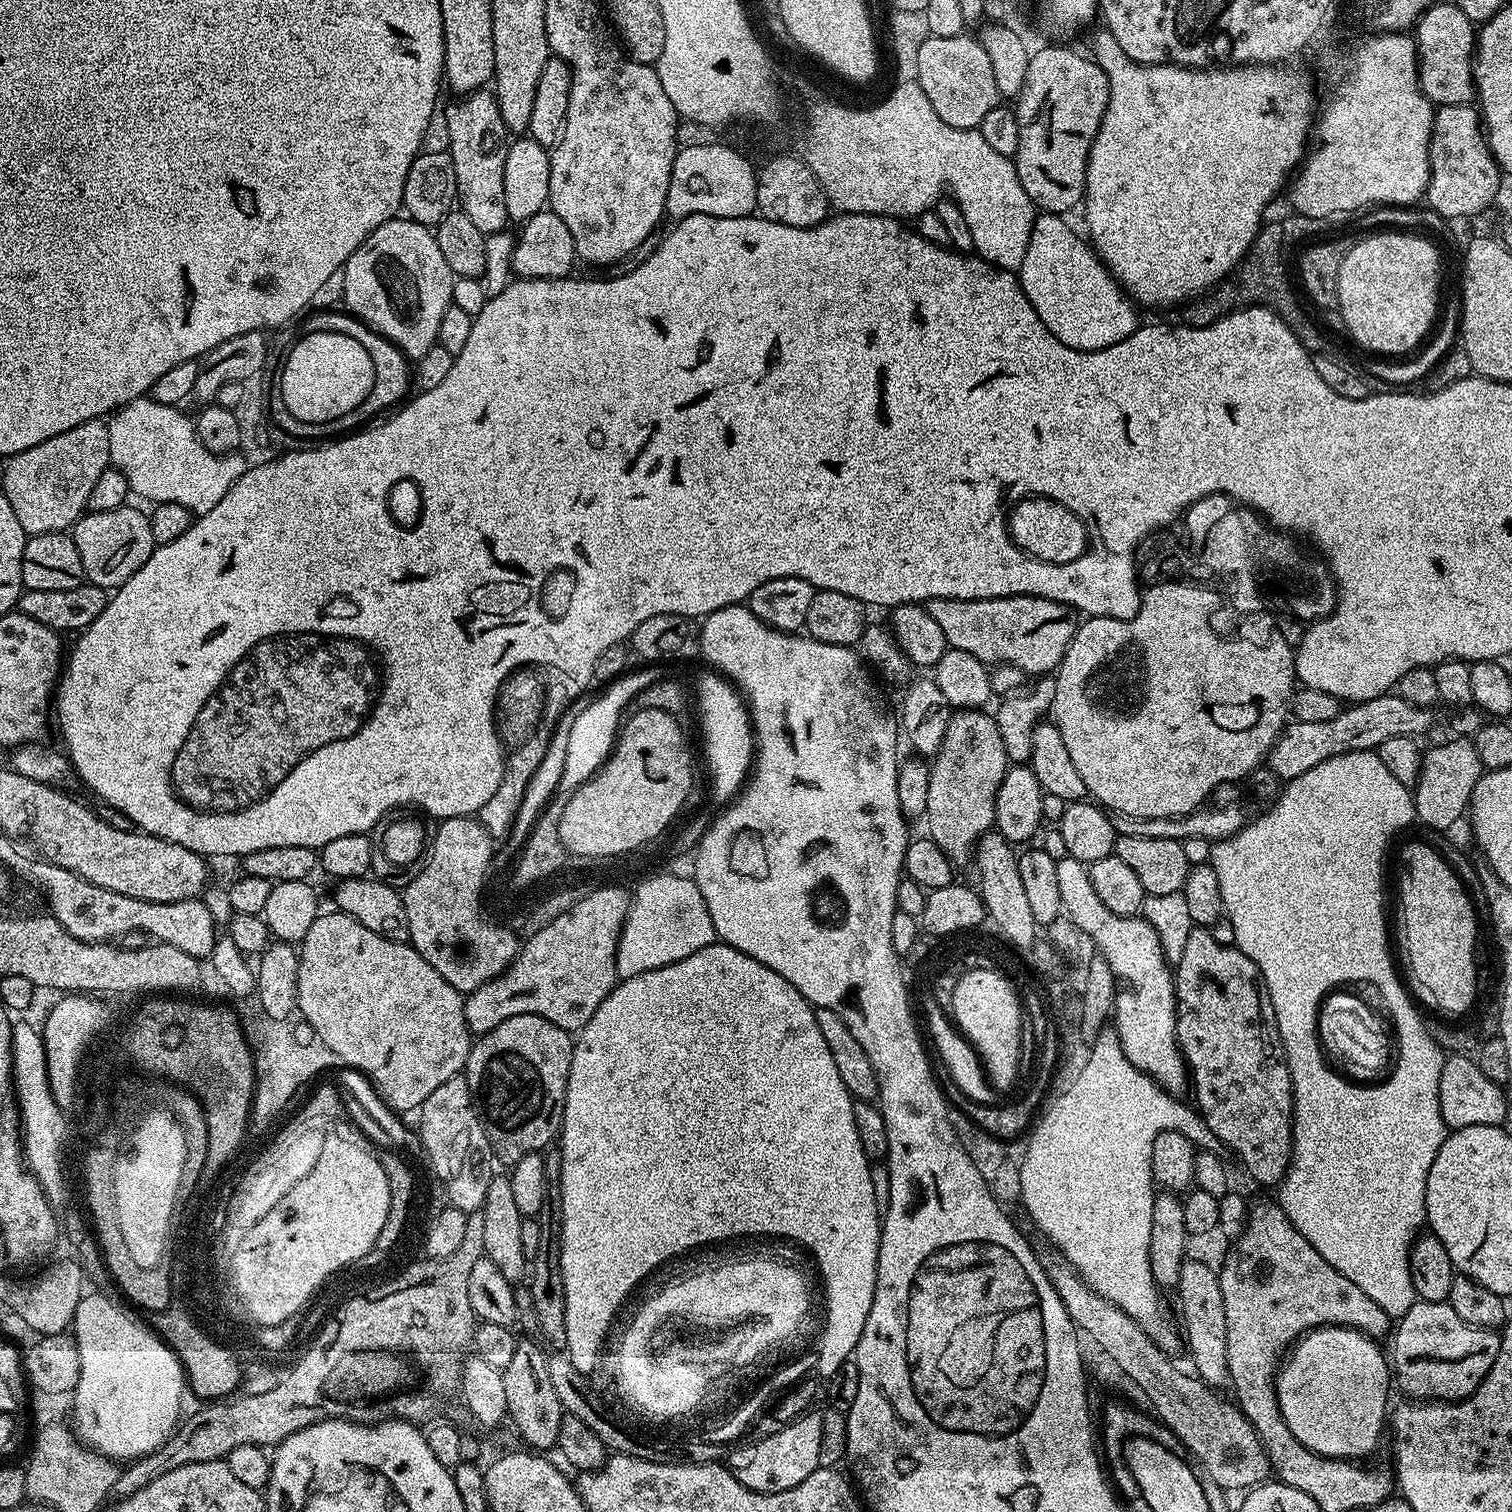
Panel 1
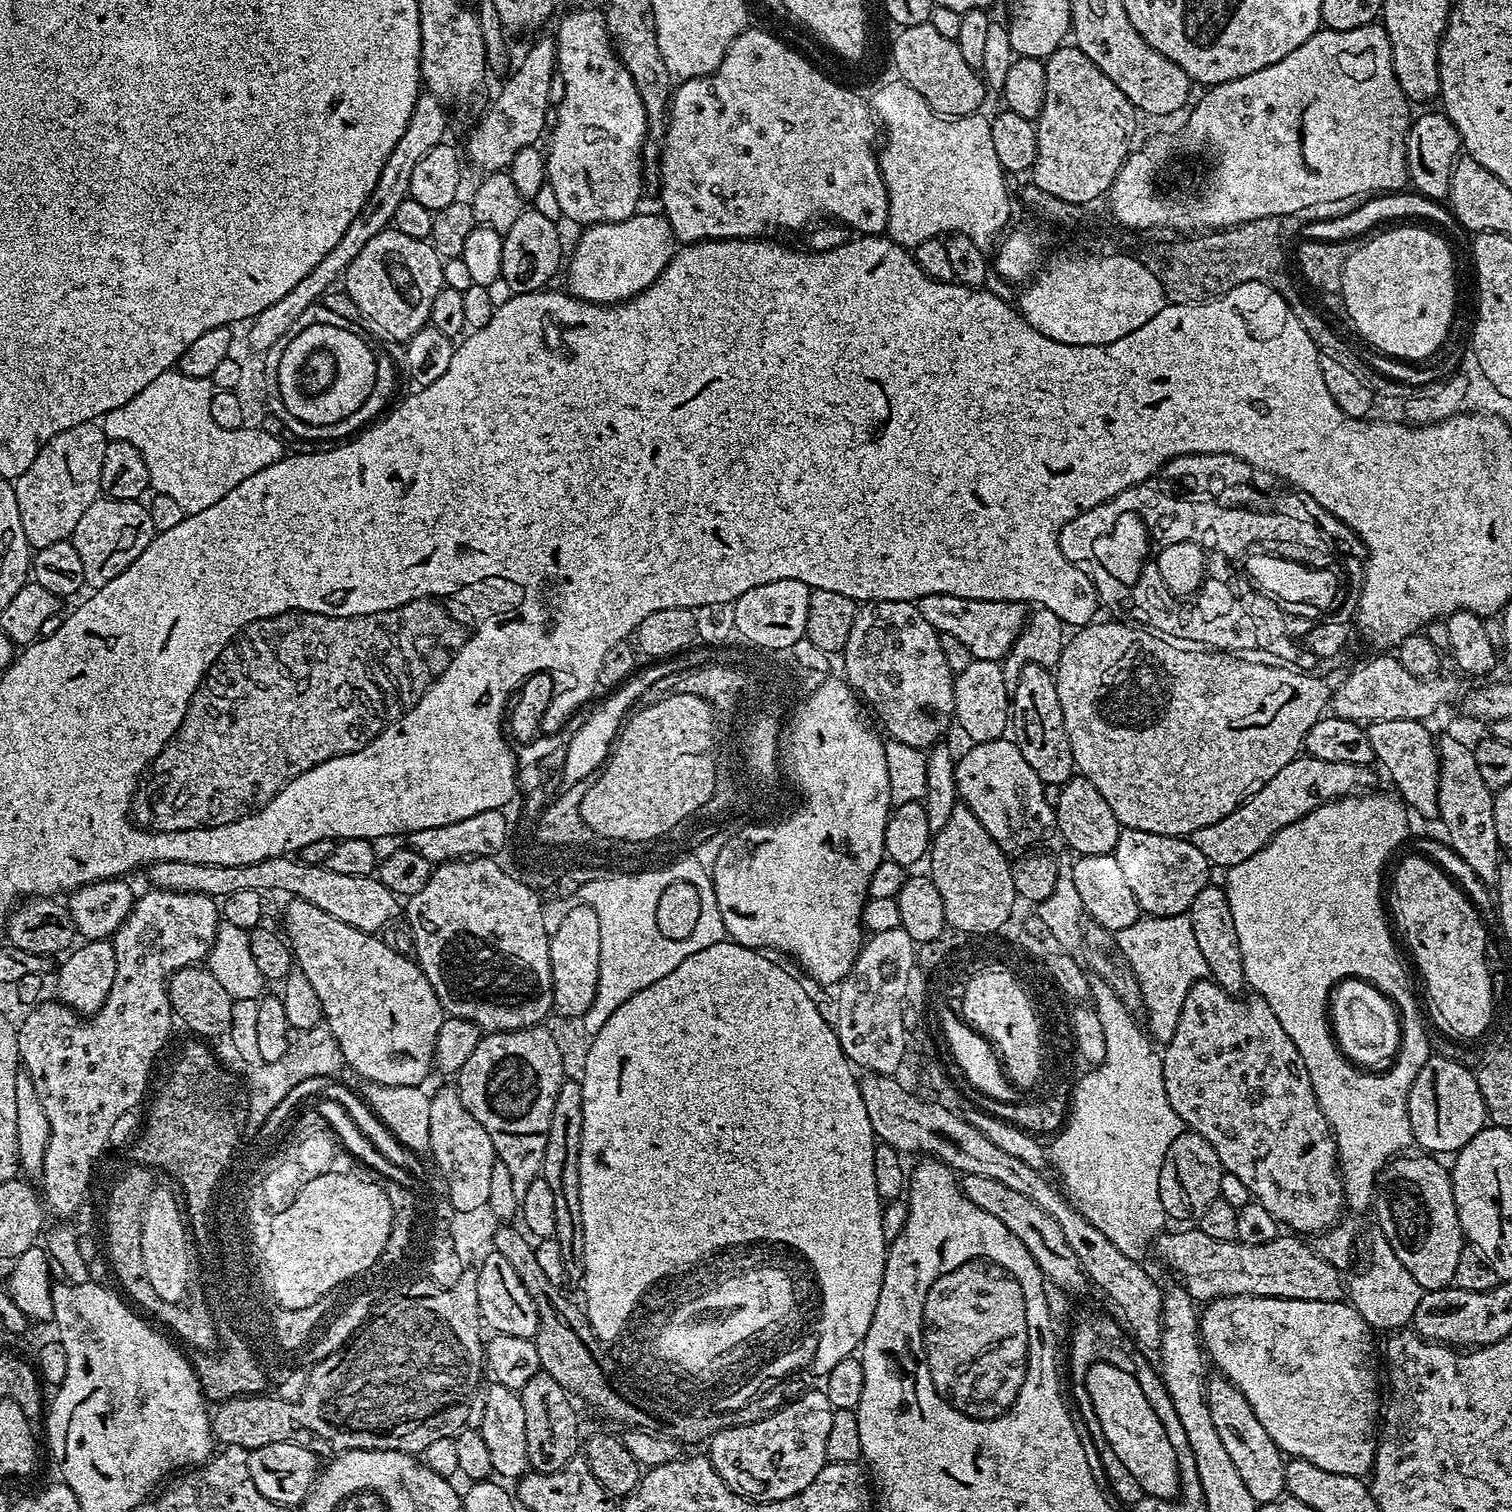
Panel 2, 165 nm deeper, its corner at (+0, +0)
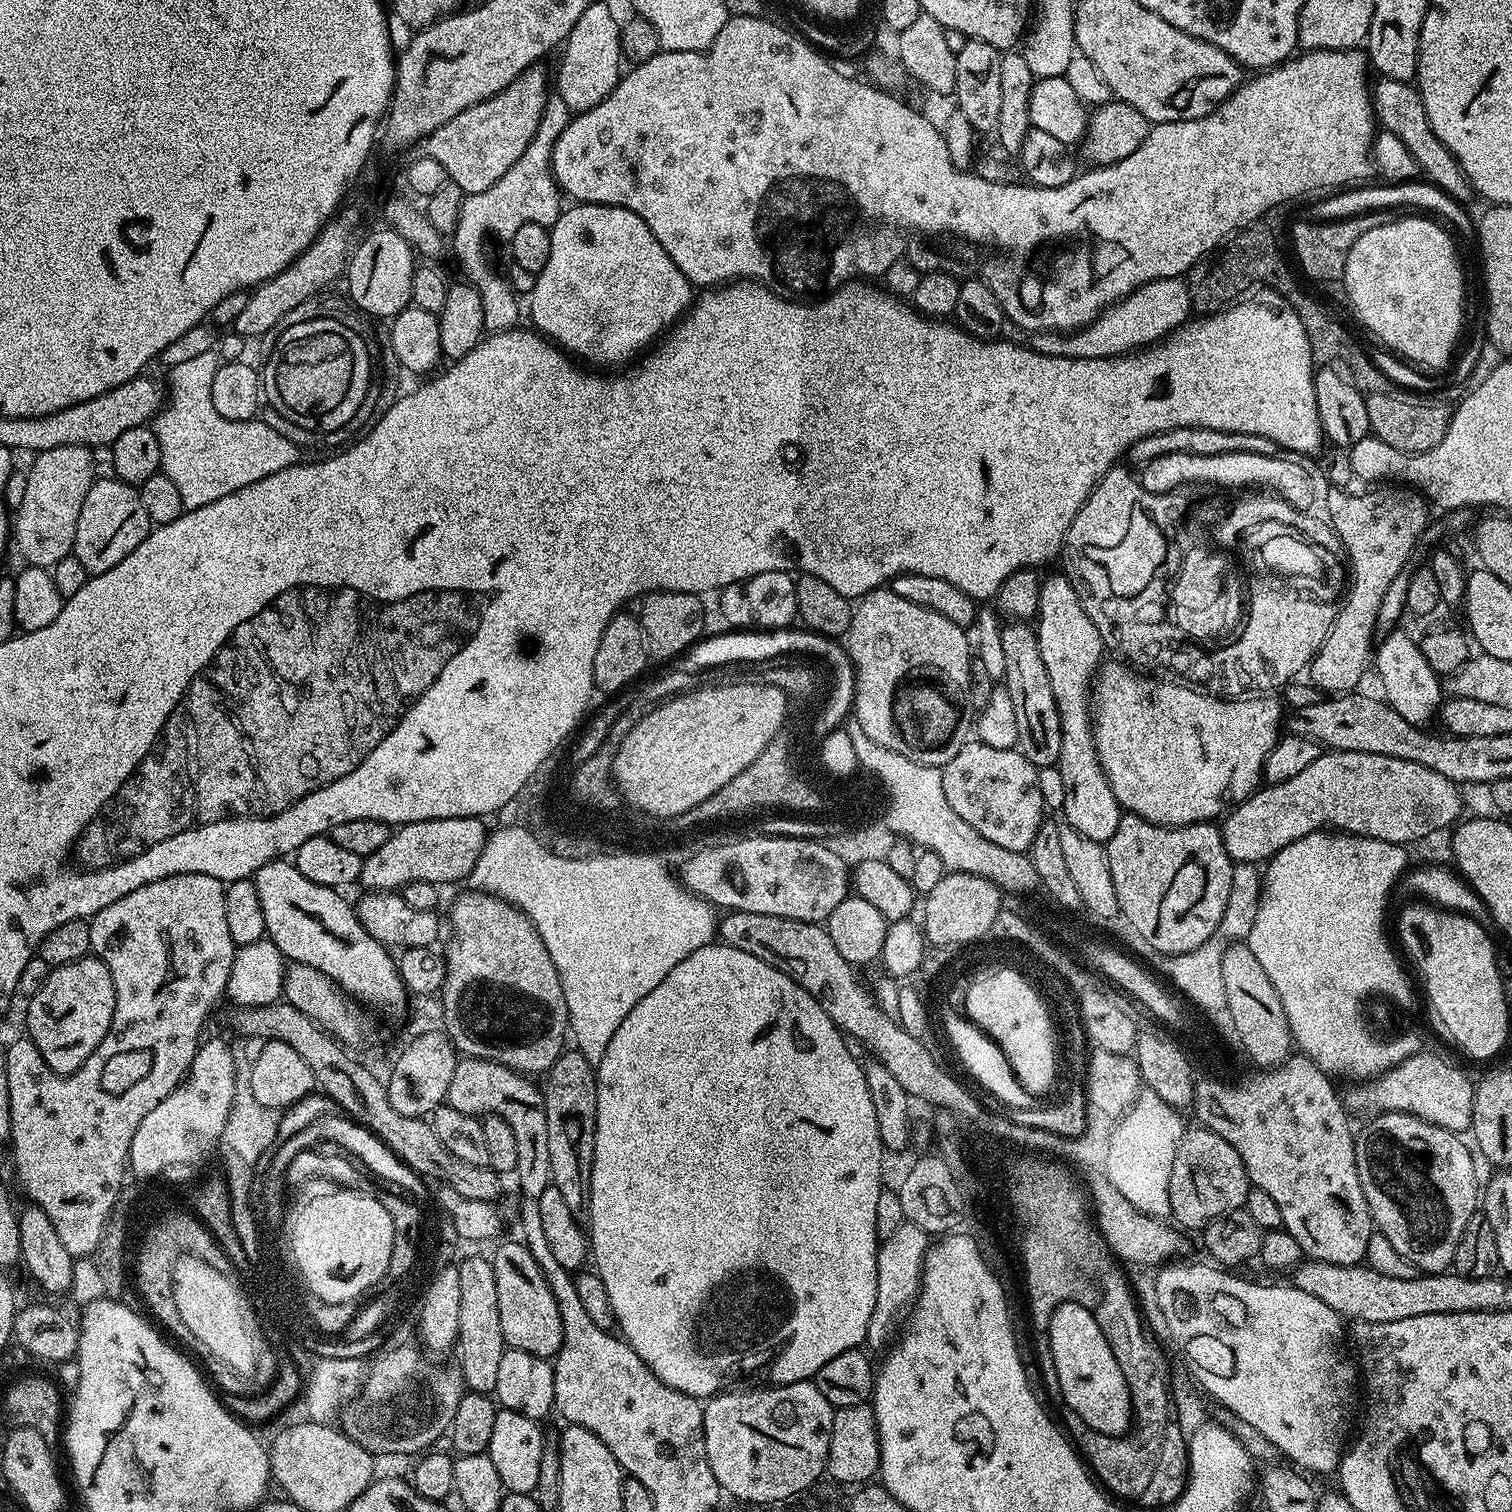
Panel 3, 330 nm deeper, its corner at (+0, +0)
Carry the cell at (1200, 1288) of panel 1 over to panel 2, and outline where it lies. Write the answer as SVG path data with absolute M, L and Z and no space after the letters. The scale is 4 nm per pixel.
M1216 1374L1208 1381L1208 1405L1210 1419L1218 1430L1218 1439L1222 1441L1222 1447L1230 1453L1230 1459L1234 1461L1246 1490L1250 1490L1250 1498L1254 1498L1257 1505L1281 1499L1286 1492L1286 1460L1274 1438L1270 1438L1270 1434L1266 1434L1266 1429L1262 1427L1262 1422L1258 1422L1258 1414L1254 1414L1250 1402L1246 1402L1244 1395L1226 1377Z

